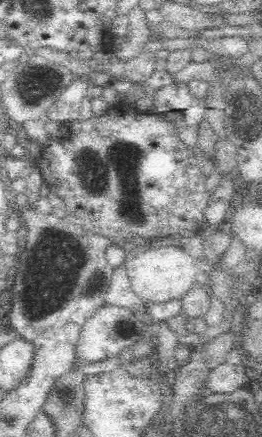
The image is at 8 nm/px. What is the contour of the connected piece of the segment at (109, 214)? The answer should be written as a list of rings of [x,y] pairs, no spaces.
[[[122,102],[119,108],[114,108],[111,111],[104,113],[100,117],[92,117],[86,115],[76,121],[65,123],[62,127],[48,131],[47,135],[42,139],[43,145],[41,149],[41,156],[37,166],[41,171],[41,177],[44,184],[48,187],[49,192],[57,194],[64,201],[64,210],[66,216],[64,219],[75,226],[86,229],[94,236],[105,238],[111,245],[116,244],[123,249],[146,247],[156,242],[169,242],[170,240],[180,240],[188,234],[209,234],[207,225],[207,217],[204,212],[210,204],[212,192],[206,187],[206,180],[208,180],[208,166],[204,162],[204,155],[194,150],[182,140],[178,128],[174,123],[163,119],[160,113],[138,113],[134,108],[130,107],[127,102]]]

